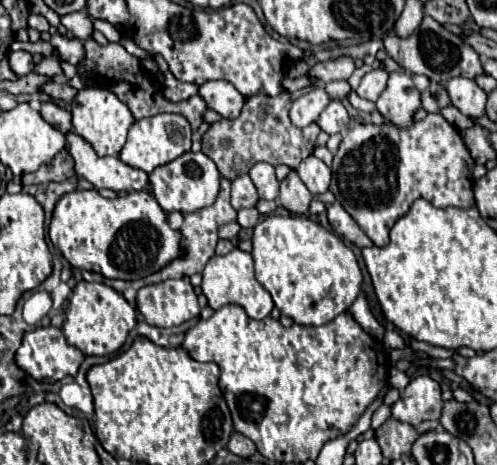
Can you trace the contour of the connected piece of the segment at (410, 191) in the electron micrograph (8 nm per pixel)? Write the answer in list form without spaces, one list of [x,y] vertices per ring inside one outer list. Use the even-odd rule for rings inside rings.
[[[427,114],[409,128],[371,122],[355,124],[343,136],[333,158],[331,192],[373,244],[383,246],[387,244],[389,228],[419,198],[439,208],[473,208],[473,168],[475,160],[463,138],[441,114]]]

